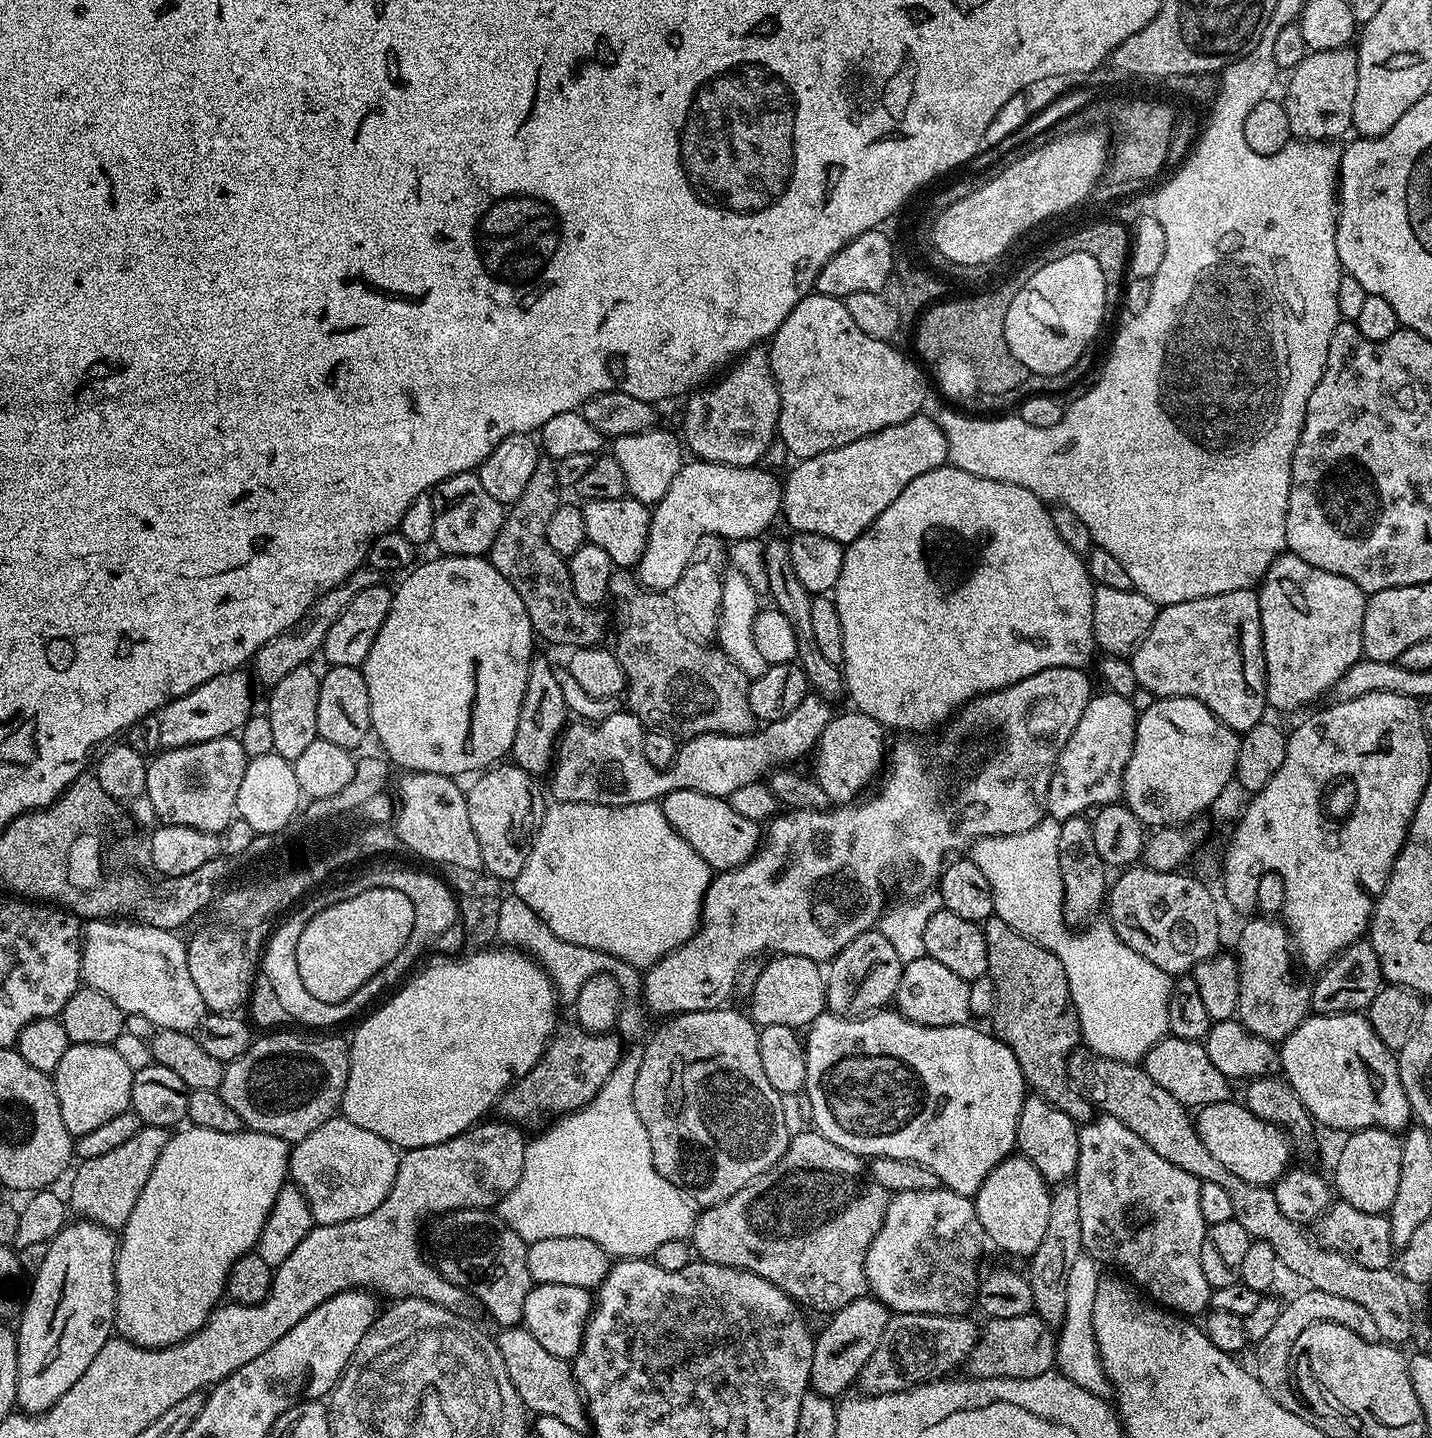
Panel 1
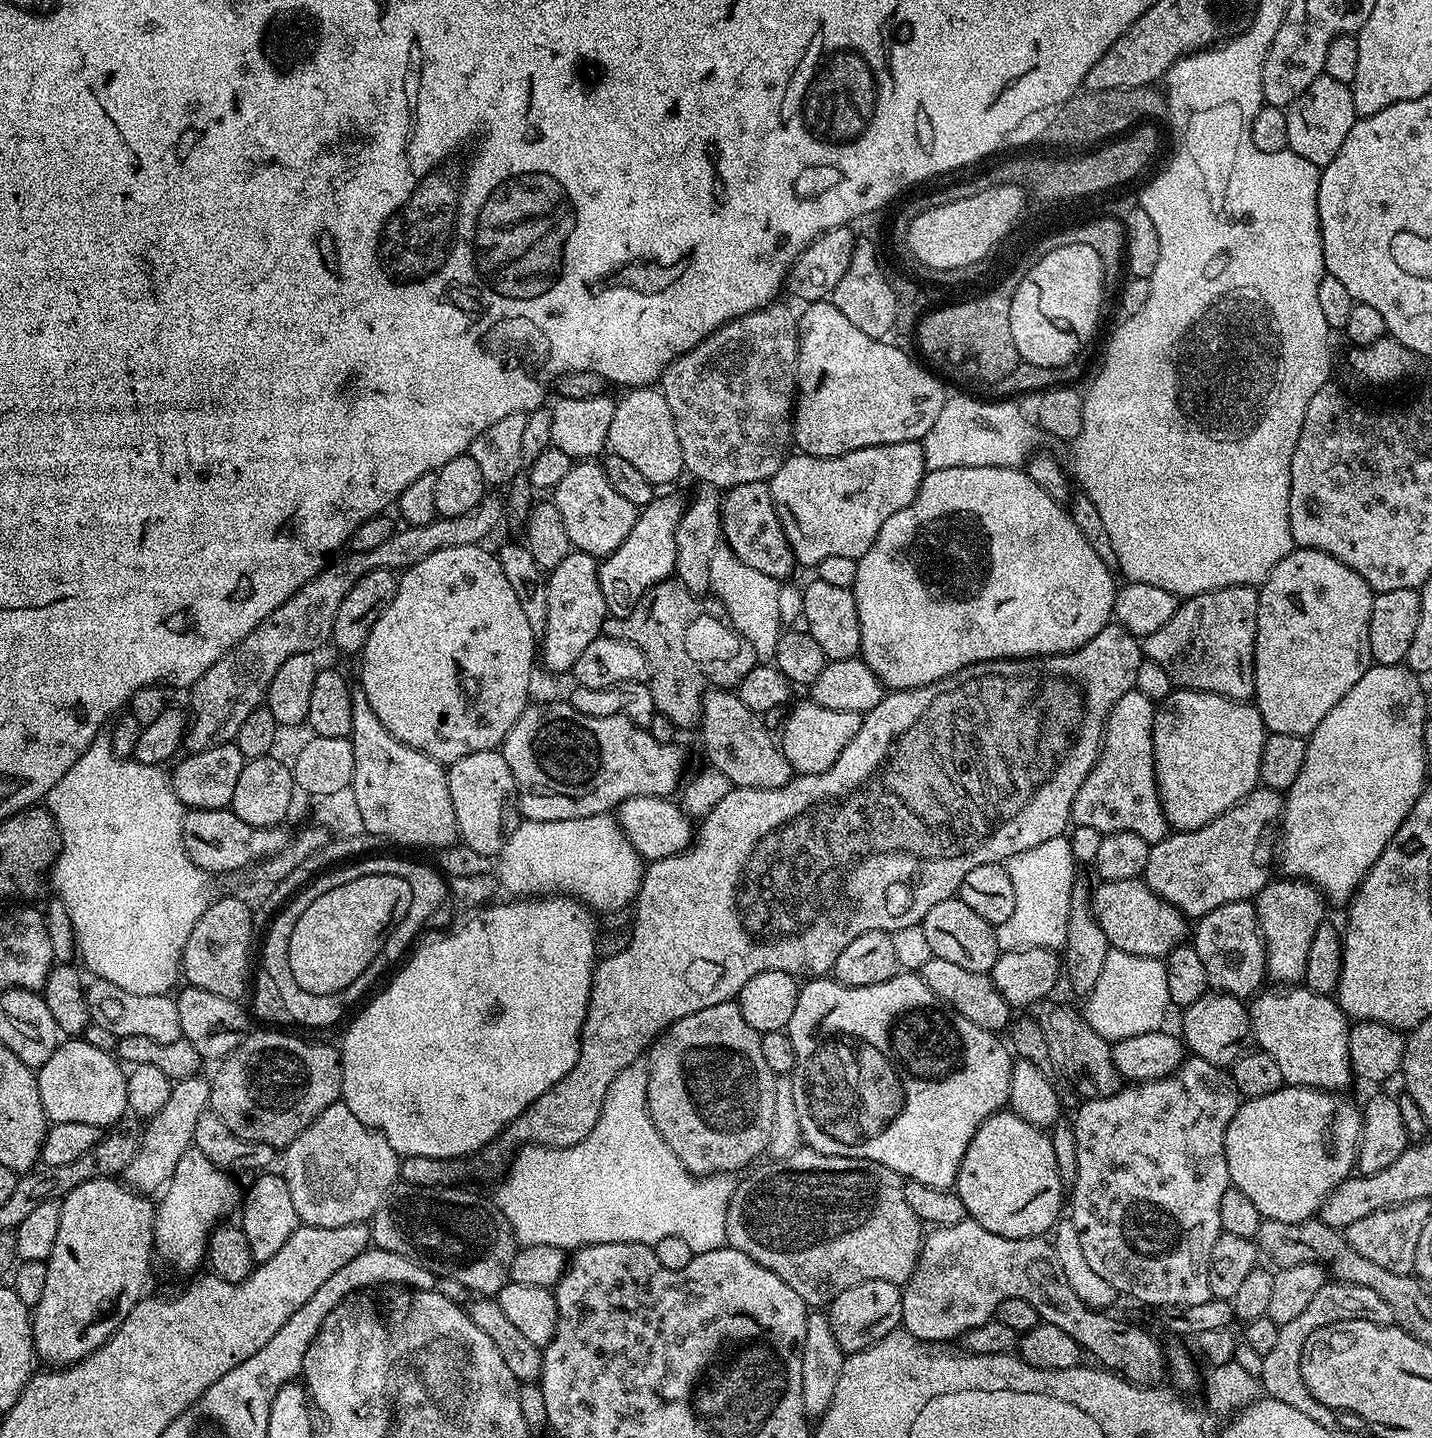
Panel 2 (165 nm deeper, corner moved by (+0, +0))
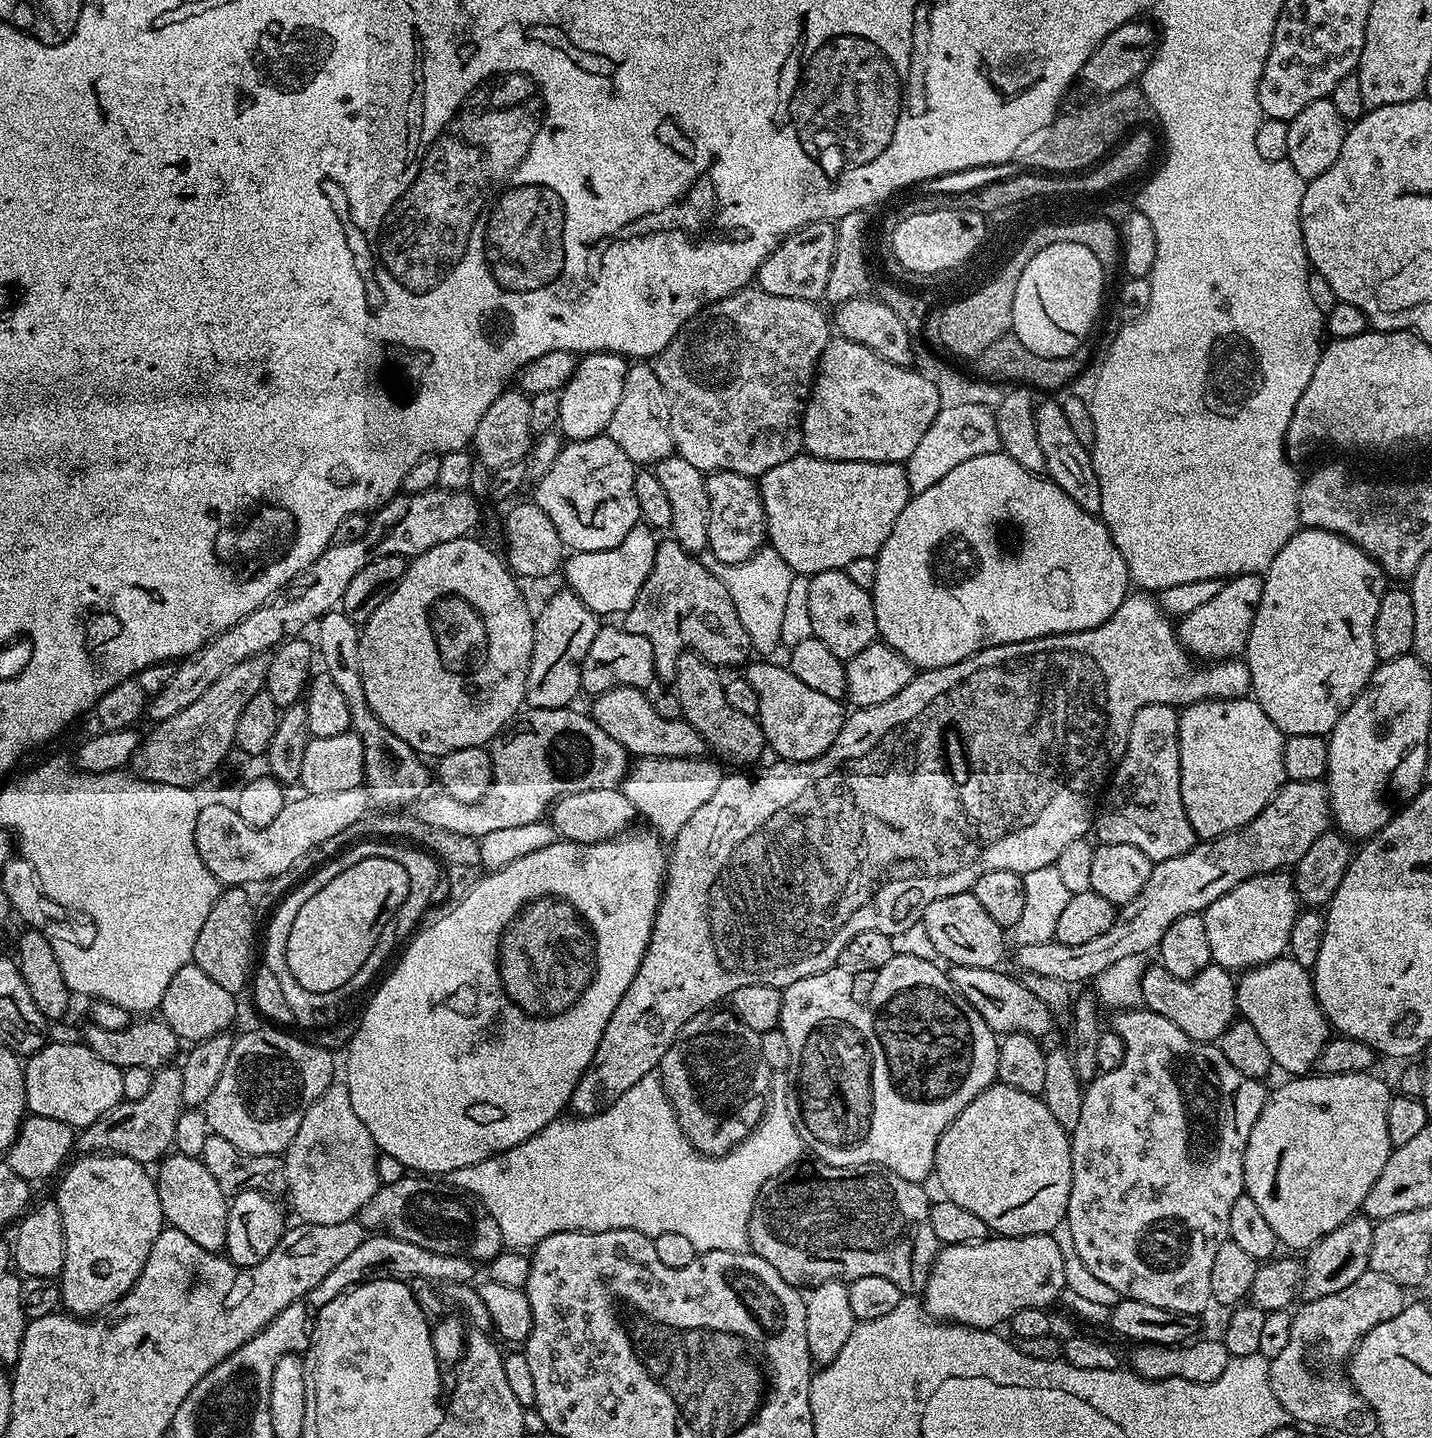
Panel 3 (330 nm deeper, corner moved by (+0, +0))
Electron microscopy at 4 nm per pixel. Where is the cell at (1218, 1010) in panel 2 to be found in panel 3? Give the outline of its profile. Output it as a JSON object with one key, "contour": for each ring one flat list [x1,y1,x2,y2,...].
{"contour":[[1214,963,1208,964,1206,970,1189,980,1176,980,1174,974,1164,968,1148,966,1142,978,1142,1004,1154,1014,1170,1018,1170,1022,1174,1022,1182,1034,1195,1040,1216,1042,1237,1019,1236,986,1233,973]]}

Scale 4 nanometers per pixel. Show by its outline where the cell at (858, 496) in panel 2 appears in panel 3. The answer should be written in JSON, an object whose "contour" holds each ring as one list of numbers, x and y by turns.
{"contour":[[801,454,790,458,790,462,782,462,782,466,774,466,766,475,759,477,760,497,764,503,764,513,768,523,767,543,785,560,796,574,815,574,834,570,835,568,847,569,850,562,857,558,874,558,882,550,886,538,890,538,890,530,902,514,902,510,907,506,910,493,908,491,908,475,904,469,904,464,895,464,894,462,866,462,865,460,823,460,817,456]]}

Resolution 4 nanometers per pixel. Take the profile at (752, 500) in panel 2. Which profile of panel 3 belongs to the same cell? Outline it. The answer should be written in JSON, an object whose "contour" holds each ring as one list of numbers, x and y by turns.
{"contour":[[714,472,707,477,708,482,708,527,707,551,727,564,741,564,749,560,755,552,765,547,768,539,768,523,764,513,764,503,760,497,759,483,751,476,733,472]]}

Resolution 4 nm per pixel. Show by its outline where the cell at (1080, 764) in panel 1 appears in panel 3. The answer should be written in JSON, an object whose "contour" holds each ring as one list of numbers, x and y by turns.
{"contour":[[1170,704,1142,706,1142,710,1134,714,1134,722,1130,722,1130,738,1126,742,1126,750,1116,763,1094,817,1094,836,1099,843,1129,844,1142,850,1146,858,1155,862,1178,858,1178,854,1186,854,1186,850,1190,850,1198,842,1194,826,1190,826,1190,818,1186,818,1186,806,1182,806,1178,754,1179,721,1177,709]]}

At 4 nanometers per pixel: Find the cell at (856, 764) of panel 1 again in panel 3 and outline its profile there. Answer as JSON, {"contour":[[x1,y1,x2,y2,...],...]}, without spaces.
{"contour":[[783,663,751,664,747,665,746,678,758,694,758,719,767,747,771,751,773,748,781,761,794,764,826,754,844,725,845,705,834,698,826,698,826,694,818,694,818,690,810,690,810,686,794,678]]}

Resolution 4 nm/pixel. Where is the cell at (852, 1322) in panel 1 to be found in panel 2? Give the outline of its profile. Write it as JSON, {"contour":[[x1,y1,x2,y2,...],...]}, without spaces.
{"contour":[[867,1280,842,1290,838,1298,827,1305,826,1315,830,1330,834,1330,834,1342,845,1354,861,1352,874,1342,886,1338,886,1334,897,1331,902,1324,902,1288,885,1280]]}

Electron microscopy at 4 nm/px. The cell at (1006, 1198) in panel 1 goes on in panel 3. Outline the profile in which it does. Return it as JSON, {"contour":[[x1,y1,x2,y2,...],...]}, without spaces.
{"contour":[[999,1082,992,1084,954,1118,954,1122,940,1136,940,1141,936,1147,936,1167,934,1169,935,1179,940,1179,940,1188,947,1199,958,1202,958,1206,963,1206,965,1210,970,1210,970,1214,975,1214,977,1218,982,1218,986,1226,993,1233,1001,1236,1042,1236,1050,1234,1058,1222,1066,1219,1068,1214,1068,1199,1070,1198,1070,1186,1072,1185,1072,1141,1069,1133,1058,1126,1054,1114,1046,1107,1040,1096,1031,1096,1028,1092,1018,1090,1009,1084]]}

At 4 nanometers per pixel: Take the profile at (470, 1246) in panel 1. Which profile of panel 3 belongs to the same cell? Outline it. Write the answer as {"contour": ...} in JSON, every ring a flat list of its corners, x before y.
{"contour":[[416,1174,404,1175,408,1176,394,1181,393,1184,385,1183,377,1190,374,1198,370,1198,370,1202,366,1202,361,1210,361,1221,369,1225,372,1223,376,1227,373,1229,383,1230,402,1242,414,1242,414,1246,422,1246,422,1250,451,1256,455,1249,473,1262,493,1260,505,1247,502,1230,498,1230,498,1222,494,1222,492,1215,480,1207,475,1199,443,1183,435,1184,432,1181,435,1179,421,1178]]}

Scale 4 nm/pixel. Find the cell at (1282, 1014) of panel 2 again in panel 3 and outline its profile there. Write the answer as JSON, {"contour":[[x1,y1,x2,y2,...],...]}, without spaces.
{"contour":[[1290,958,1247,969,1236,986,1236,1007,1239,1015,1258,1030,1277,1069,1288,1072,1284,1074,1292,1078,1315,1069,1318,1054,1322,1054,1330,1039,1330,1022,1316,1001,1309,969,1298,966]]}

